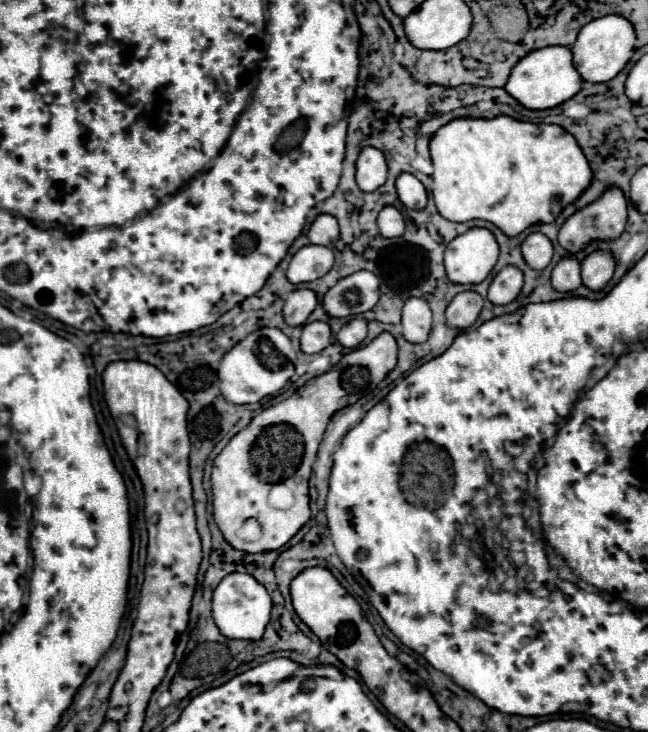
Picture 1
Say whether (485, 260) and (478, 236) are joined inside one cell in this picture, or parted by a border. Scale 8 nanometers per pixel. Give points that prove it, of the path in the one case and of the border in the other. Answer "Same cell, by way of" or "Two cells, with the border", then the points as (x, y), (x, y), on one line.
Same cell, by way of (478, 249)

